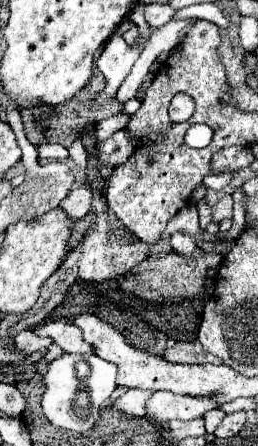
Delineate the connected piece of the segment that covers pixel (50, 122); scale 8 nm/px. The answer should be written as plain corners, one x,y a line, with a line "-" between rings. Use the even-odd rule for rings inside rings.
95,57
95,71
93,77
89,79
89,83
81,89
81,93
77,93
75,97
71,97
69,101
65,101
65,105
41,105
37,103
33,109
21,109
21,119
25,125
25,135
33,145
43,145
43,143
59,143
63,147
71,147
71,143
81,135
81,129
99,123
101,119
107,119
111,115
117,115
123,105
113,97
101,105
95,105
95,99
103,93
105,89
105,77
103,73
97,69
97,57

